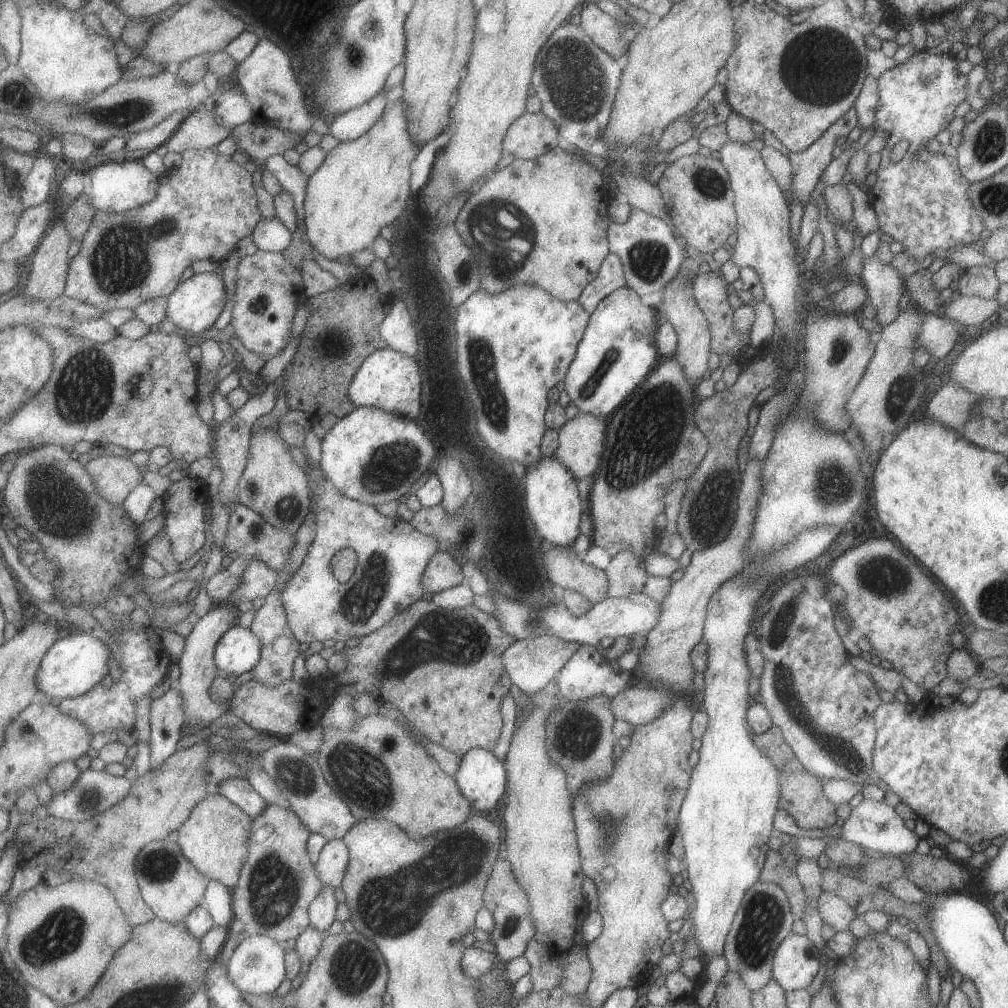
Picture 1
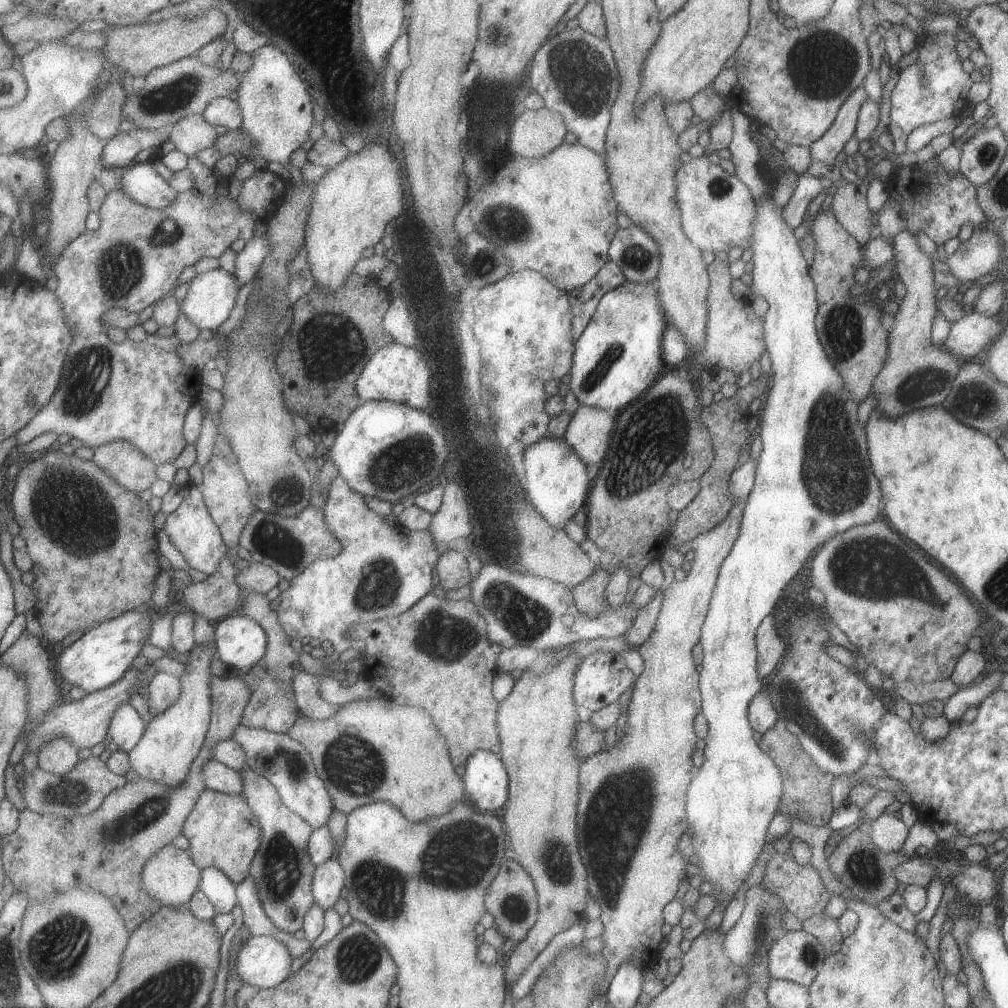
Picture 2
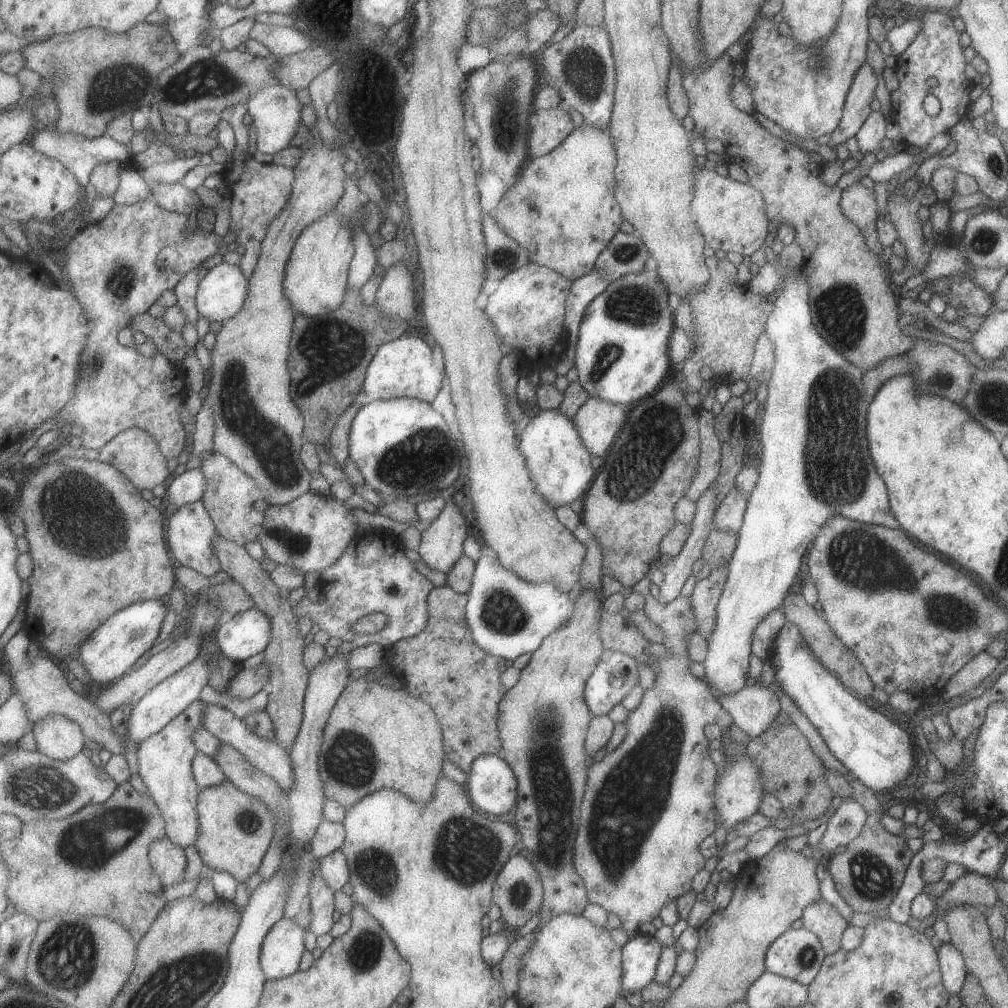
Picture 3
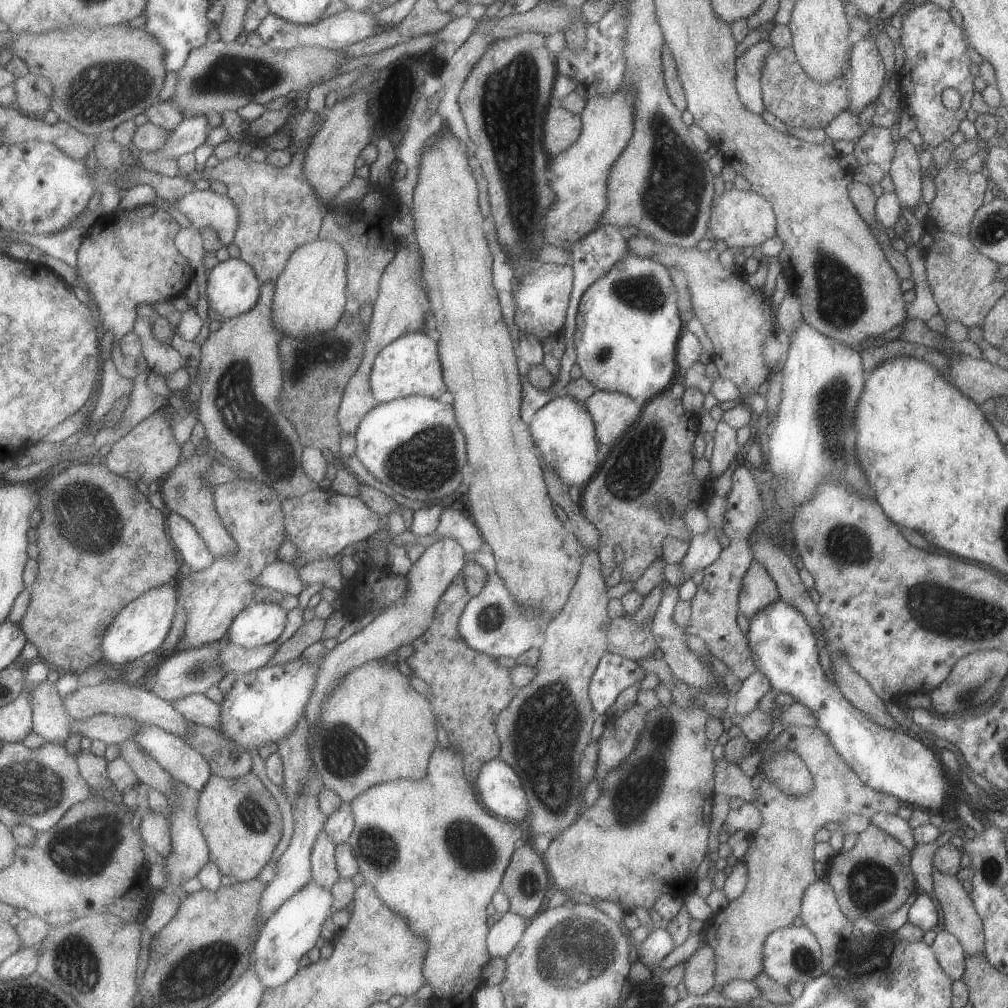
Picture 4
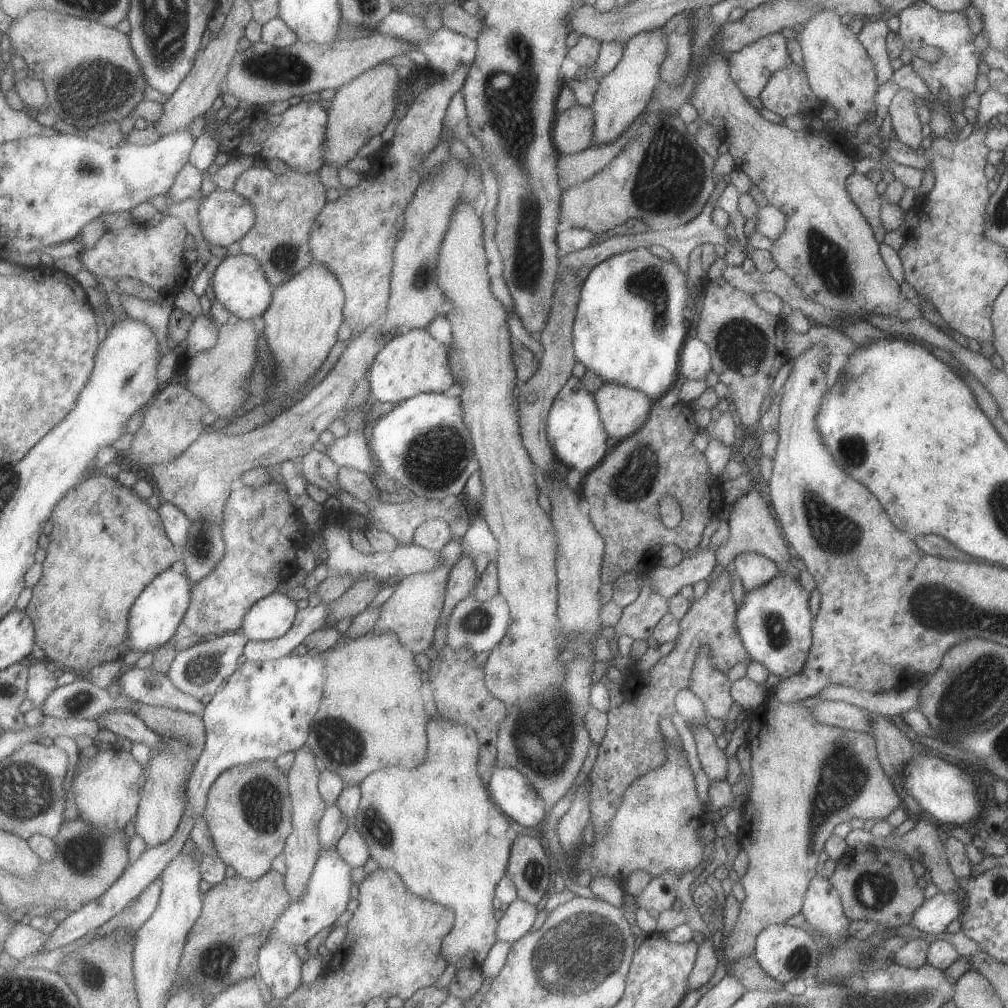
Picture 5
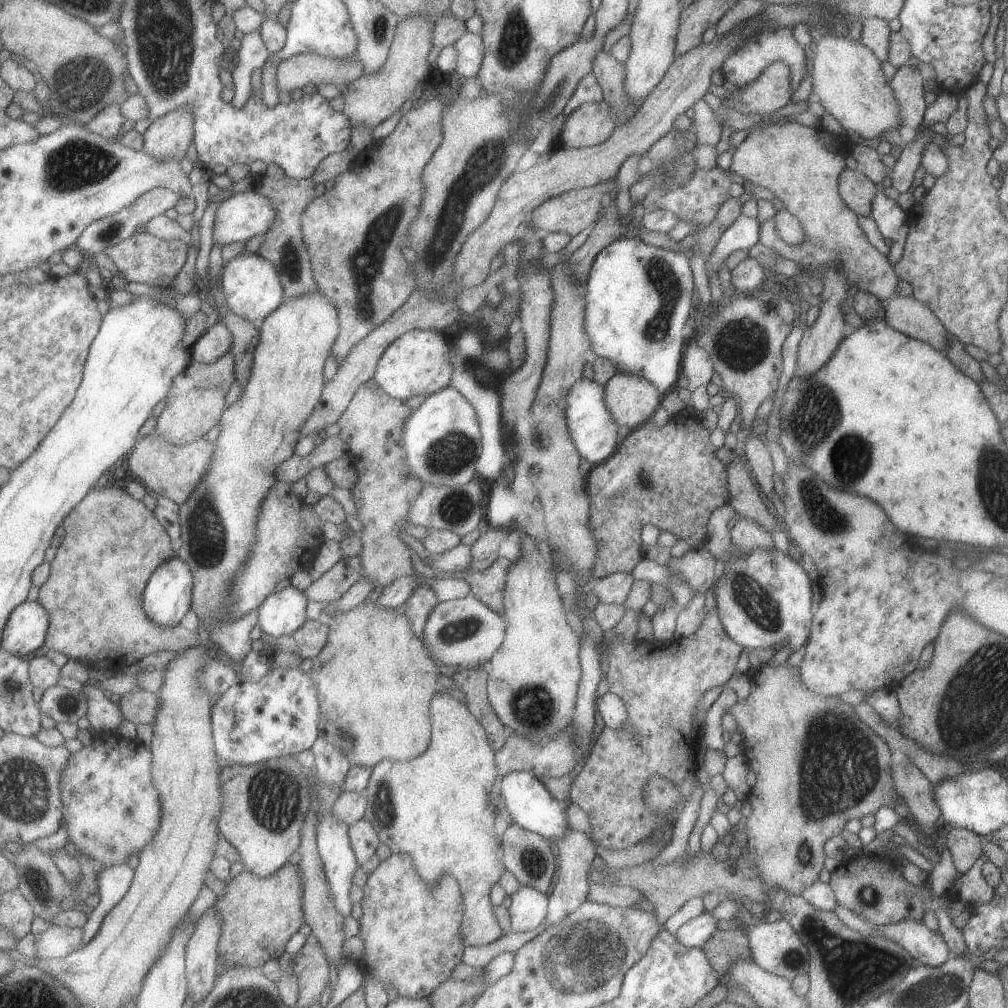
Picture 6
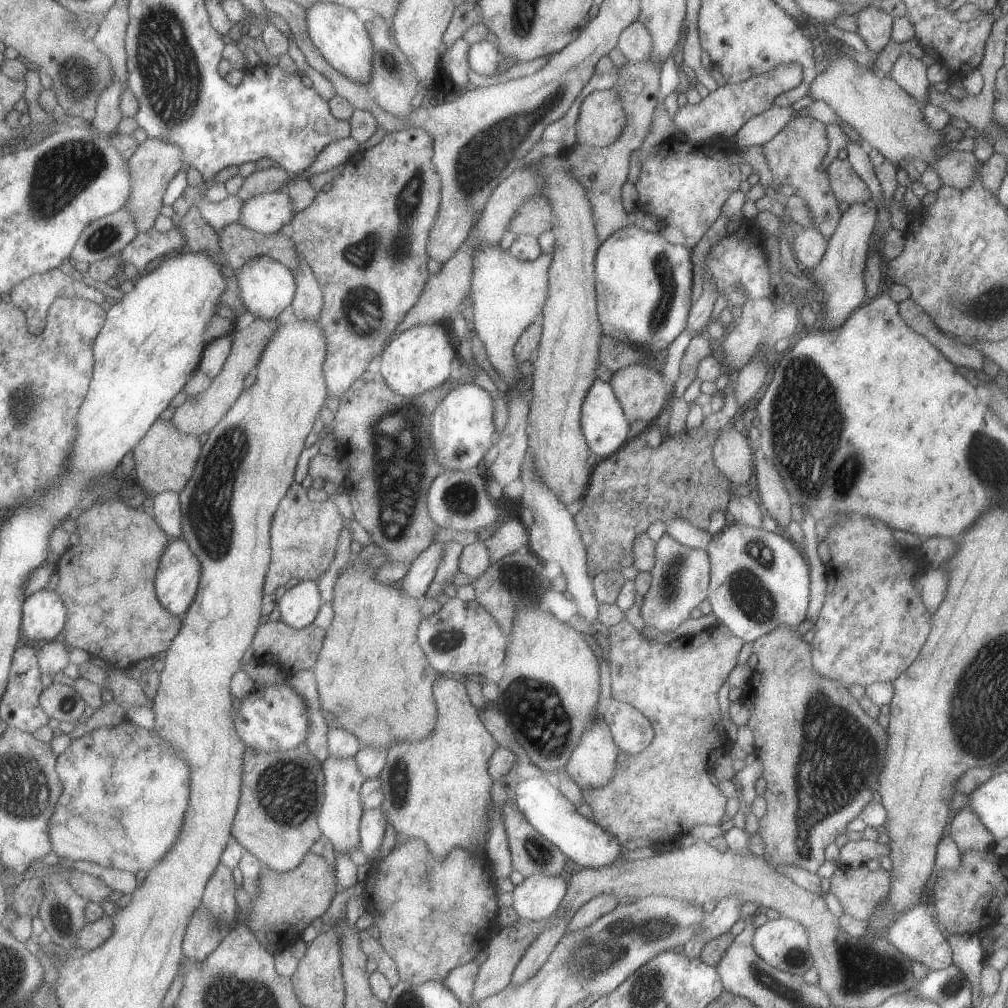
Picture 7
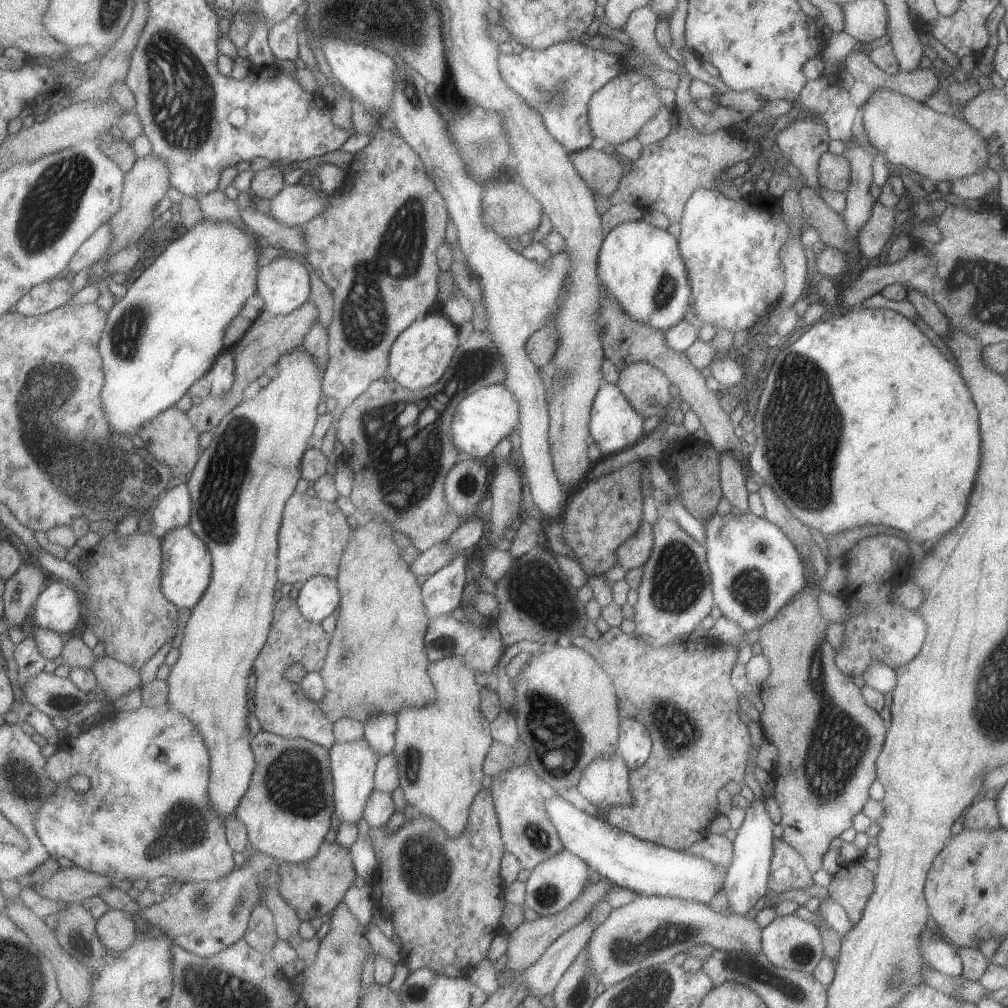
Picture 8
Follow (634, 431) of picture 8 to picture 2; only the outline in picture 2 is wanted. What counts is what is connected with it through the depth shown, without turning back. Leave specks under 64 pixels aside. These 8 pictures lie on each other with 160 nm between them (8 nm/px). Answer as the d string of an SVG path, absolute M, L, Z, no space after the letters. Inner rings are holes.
M549 434L524 447L524 493L540 515L555 528L561 529L574 512L586 502L589 490L586 464L563 437L547 437Z

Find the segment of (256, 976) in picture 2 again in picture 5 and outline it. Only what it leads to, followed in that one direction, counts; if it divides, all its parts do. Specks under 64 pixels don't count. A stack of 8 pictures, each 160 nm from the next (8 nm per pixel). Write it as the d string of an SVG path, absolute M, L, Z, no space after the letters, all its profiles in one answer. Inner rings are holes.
M338 847L323 849L310 880L306 895L293 901L281 915L272 936L260 952L260 972L258 978L263 986L268 986L276 1003L288 999L303 982L303 960L297 956L295 947L307 943L324 928L331 927L341 914L347 912L353 888L353 866L339 852Z

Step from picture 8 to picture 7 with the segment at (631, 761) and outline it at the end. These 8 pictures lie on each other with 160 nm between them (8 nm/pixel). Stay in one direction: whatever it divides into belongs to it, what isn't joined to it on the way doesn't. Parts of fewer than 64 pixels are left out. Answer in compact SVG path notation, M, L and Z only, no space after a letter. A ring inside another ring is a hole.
M612 701L602 717L619 751L637 755L652 741L654 730L651 723L627 703Z

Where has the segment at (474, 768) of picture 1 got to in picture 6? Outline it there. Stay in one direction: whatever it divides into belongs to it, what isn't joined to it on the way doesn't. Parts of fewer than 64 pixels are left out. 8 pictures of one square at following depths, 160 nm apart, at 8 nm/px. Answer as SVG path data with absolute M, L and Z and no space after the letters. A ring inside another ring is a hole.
M513 771L499 781L508 814L515 823L553 842L564 838L569 828L565 815L566 804L550 795L537 776L532 772Z

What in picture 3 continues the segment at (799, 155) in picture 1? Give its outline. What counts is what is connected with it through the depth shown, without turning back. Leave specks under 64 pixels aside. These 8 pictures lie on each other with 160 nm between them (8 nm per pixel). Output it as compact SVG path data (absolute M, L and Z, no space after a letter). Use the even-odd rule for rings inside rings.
M863 61L853 75L853 80L844 100L842 117L837 128L830 132L831 137L827 146L835 148L837 144L843 143L844 140L854 136L858 131L858 128L871 112L869 104L874 98L873 92L875 92L876 84L877 78L873 69L867 61Z

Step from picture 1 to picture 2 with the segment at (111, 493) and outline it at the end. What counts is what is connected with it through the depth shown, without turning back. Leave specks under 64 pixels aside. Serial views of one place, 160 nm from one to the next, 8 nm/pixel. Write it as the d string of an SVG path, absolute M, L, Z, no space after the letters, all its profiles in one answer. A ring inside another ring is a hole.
M115 441L94 449L93 460L130 491L143 492L157 479L157 463L131 441Z

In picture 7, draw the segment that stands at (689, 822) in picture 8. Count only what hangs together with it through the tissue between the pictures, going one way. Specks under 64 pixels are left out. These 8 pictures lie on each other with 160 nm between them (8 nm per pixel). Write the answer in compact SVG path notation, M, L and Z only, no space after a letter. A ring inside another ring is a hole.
M625 618L621 619L617 624L607 627L607 654L606 662L610 666L610 696L613 701L621 701L631 704L635 710L641 712L643 716L651 723L654 730L654 735L649 746L642 750L637 755L630 755L618 750L618 757L616 758L616 769L611 779L605 787L591 788L585 787L581 789L583 804L587 804L592 810L593 820L610 835L613 835L622 848L625 850L635 850L635 848L650 848L659 846L668 841L670 844L687 842L687 831L699 824L704 825L719 825L721 816L724 813L724 806L726 805L726 796L711 783L711 776L716 768L716 765L727 762L727 752L732 747L732 744L723 729L723 720L721 719L721 712L719 705L717 705L717 690L728 678L729 672L737 664L737 653L744 643L740 638L737 638L727 627L715 622L709 628L700 633L680 637L679 639L671 641L669 644L650 644L647 639L642 638L638 634L638 630L633 627Z

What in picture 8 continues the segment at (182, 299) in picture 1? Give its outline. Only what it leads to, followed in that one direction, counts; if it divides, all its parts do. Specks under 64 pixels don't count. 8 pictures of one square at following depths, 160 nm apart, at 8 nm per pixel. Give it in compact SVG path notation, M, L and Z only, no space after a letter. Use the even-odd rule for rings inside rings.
M278 256L269 264L261 265L257 293L266 302L266 315L291 314L310 300L310 270L295 257Z

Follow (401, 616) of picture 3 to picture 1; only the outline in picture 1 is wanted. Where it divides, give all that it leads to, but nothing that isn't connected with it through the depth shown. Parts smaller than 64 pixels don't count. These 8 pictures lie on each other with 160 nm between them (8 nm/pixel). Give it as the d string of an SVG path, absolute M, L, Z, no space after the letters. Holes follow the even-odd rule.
M329 480L311 490L312 498L316 498L313 501L313 511L318 518L317 536L309 547L309 554L301 568L293 573L282 588L282 601L289 624L301 643L311 644L315 640L347 642L355 636L362 639L389 624L397 615L407 611L412 604L423 598L426 591L425 571L428 570L437 551L443 548L436 536L419 532L410 522L402 520L399 516L384 516L375 506L345 496L345 493ZM343 548L353 548L359 554L360 565L357 572L346 583L341 584L333 574L331 560Z

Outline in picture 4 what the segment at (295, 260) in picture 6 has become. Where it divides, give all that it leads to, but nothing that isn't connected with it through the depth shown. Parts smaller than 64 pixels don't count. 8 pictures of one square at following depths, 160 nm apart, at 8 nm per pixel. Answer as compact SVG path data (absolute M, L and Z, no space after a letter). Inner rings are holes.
M248 135L239 142L239 154L220 161L214 168L205 168L195 180L213 178L227 186L227 194L240 210L240 227L234 244L240 249L241 258L253 265L263 284L276 284L293 253L320 238L330 208L305 174L308 148L297 153L288 167L278 169L267 161L251 162L243 158L256 146L257 139Z

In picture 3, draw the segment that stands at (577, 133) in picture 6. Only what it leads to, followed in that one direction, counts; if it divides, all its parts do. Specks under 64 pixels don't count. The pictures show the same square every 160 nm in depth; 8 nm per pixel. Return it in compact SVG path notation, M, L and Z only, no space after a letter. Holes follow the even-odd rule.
M537 109L530 119L530 153L540 157L559 146L573 130L571 117L563 109Z

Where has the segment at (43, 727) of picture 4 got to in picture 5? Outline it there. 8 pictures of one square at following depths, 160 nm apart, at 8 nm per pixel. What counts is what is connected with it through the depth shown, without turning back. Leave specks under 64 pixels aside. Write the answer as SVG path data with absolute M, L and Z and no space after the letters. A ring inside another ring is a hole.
M38 660L30 666L28 698L42 710L52 692L57 688L58 673L47 666L47 660Z

